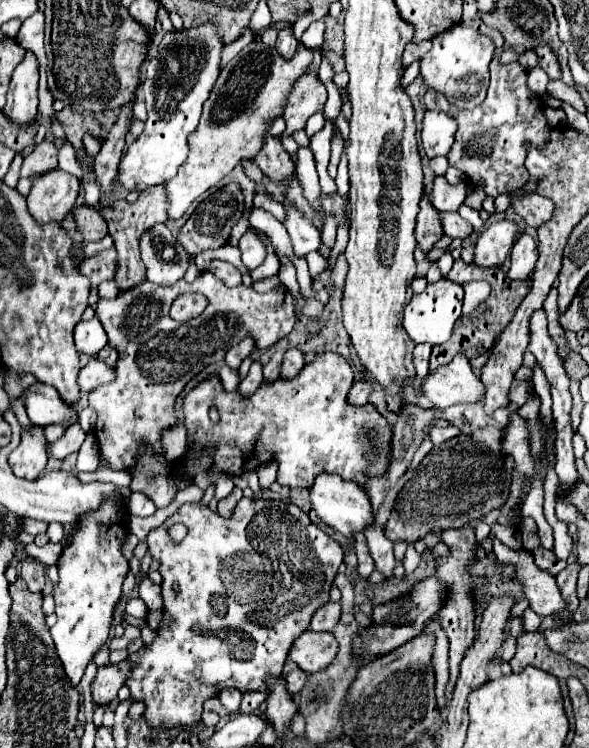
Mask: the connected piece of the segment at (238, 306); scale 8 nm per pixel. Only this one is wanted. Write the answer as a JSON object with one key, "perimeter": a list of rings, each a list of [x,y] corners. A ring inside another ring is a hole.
{"perimeter":[[[204,271],[194,283],[186,283],[184,279],[180,279],[172,287],[158,287],[150,281],[144,281],[140,287],[120,293],[114,299],[100,299],[96,305],[96,317],[104,325],[108,341],[118,349],[120,357],[116,363],[116,381],[90,391],[90,405],[98,413],[94,435],[100,445],[100,455],[108,463],[108,467],[116,471],[126,469],[128,473],[132,473],[134,467],[130,465],[132,463],[136,465],[140,447],[150,445],[154,453],[162,457],[166,455],[162,447],[162,431],[174,429],[180,425],[174,413],[174,403],[176,403],[176,397],[182,393],[182,389],[186,387],[186,383],[192,377],[196,377],[206,365],[224,361],[224,355],[230,351],[230,347],[238,345],[246,337],[252,337],[258,349],[268,349],[276,345],[294,327],[294,303],[292,303],[292,293],[282,283],[278,285],[276,291],[256,293],[254,289],[248,289],[244,285],[230,289],[222,281],[218,281],[212,273]],[[186,291],[196,291],[206,295],[210,299],[210,305],[200,317],[188,323],[178,323],[170,317],[170,305],[178,295]]]}

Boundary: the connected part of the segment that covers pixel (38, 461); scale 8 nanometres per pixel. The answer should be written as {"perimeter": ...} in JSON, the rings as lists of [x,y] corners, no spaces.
{"perimeter":[[[40,427],[22,429],[20,445],[10,453],[10,467],[16,477],[38,479],[48,461],[48,441]]]}

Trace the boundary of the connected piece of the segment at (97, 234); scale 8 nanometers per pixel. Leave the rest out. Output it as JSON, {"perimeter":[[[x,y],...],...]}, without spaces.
{"perimeter":[[[78,207],[74,209],[74,219],[76,219],[76,227],[78,231],[84,235],[84,241],[100,241],[108,235],[108,227],[106,221],[92,209],[88,207]]]}

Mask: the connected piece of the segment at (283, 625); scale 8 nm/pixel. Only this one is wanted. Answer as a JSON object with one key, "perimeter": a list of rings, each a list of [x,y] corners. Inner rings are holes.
{"perimeter":[[[246,497],[236,503],[230,517],[220,517],[202,503],[182,505],[160,527],[148,533],[148,551],[160,561],[164,619],[156,629],[154,641],[130,653],[132,671],[124,685],[130,689],[132,701],[142,701],[146,705],[144,717],[154,729],[194,729],[202,721],[202,703],[222,689],[234,687],[242,693],[262,691],[268,695],[270,689],[266,679],[270,675],[282,675],[292,641],[308,629],[316,609],[330,601],[328,591],[344,559],[340,543],[322,533],[294,503]],[[174,523],[184,523],[188,527],[188,535],[182,543],[172,543],[166,533]],[[172,583],[180,585],[180,593],[172,591]]]}

